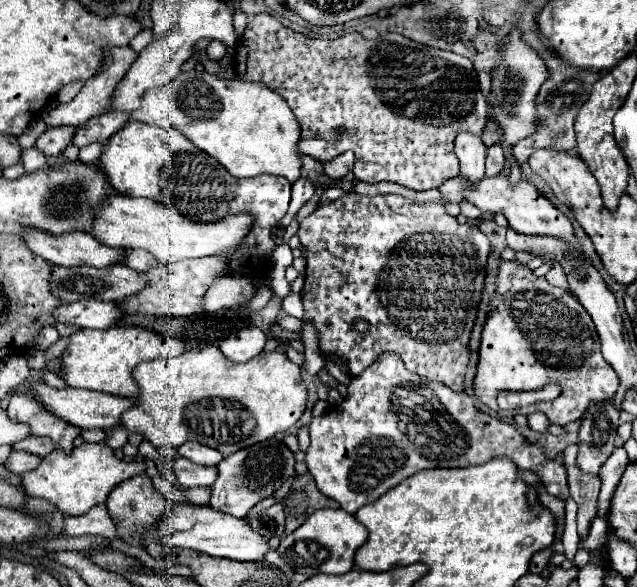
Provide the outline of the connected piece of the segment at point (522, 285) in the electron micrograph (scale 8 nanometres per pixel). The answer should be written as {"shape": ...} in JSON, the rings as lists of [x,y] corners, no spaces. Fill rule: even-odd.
{"shape":[[[500,260],[498,264],[498,276],[496,276],[496,292],[490,298],[488,304],[488,316],[482,328],[480,336],[480,352],[478,352],[478,366],[474,376],[474,394],[482,404],[488,404],[488,408],[500,412],[496,404],[496,394],[500,390],[538,390],[546,384],[558,384],[562,388],[560,396],[552,402],[536,402],[520,410],[520,414],[532,414],[542,412],[548,416],[552,424],[566,426],[568,422],[578,420],[586,414],[586,410],[592,404],[602,404],[604,400],[612,400],[618,390],[618,376],[614,368],[602,358],[600,352],[600,340],[598,332],[592,324],[592,318],[584,308],[580,308],[580,302],[566,292],[564,288],[552,286],[546,276],[536,276],[532,268],[524,262],[510,262]]]}

